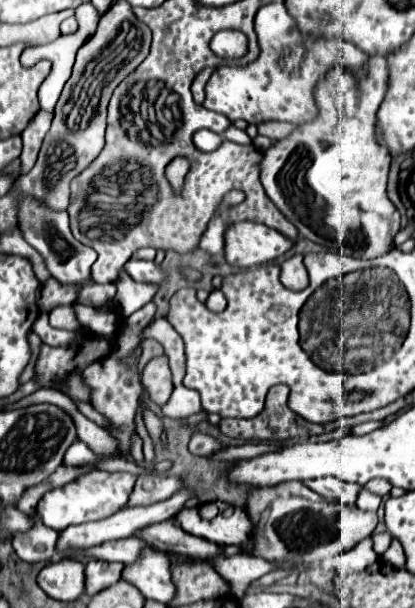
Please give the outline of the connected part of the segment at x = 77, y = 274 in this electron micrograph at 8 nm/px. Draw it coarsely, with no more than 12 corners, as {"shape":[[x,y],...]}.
{"shape":[[33,197],[17,203],[23,239],[79,301],[99,307],[115,285],[95,285],[97,253],[79,243],[67,213]]}

